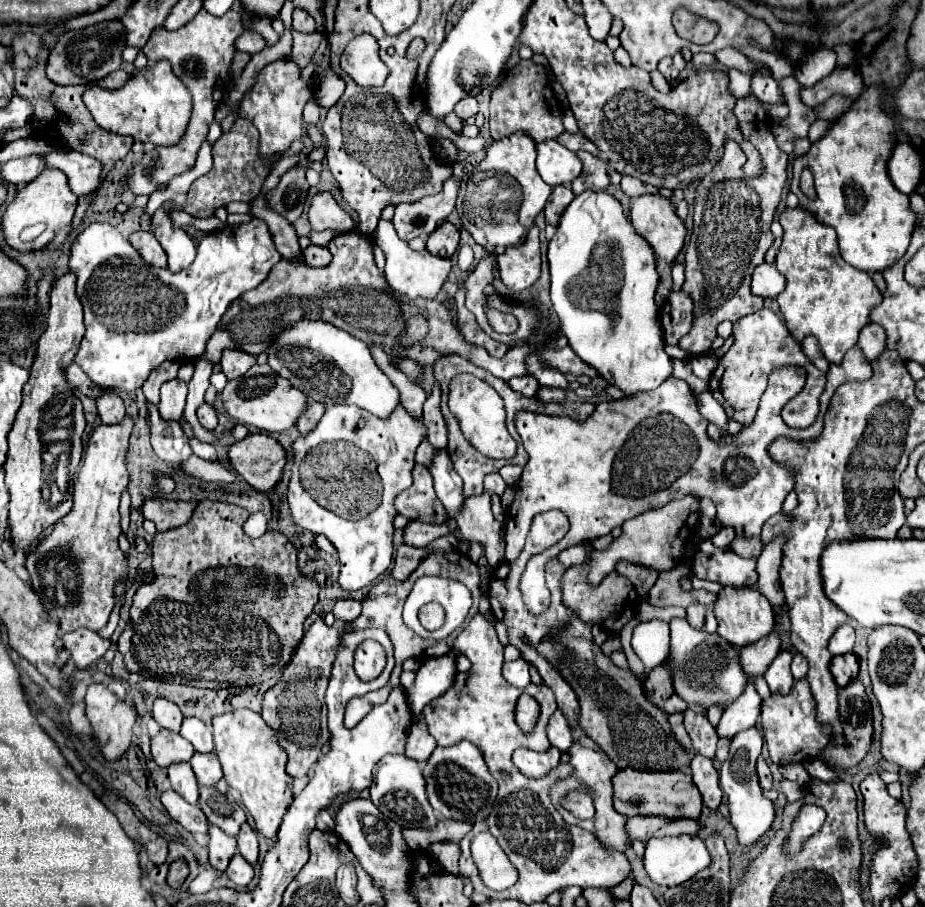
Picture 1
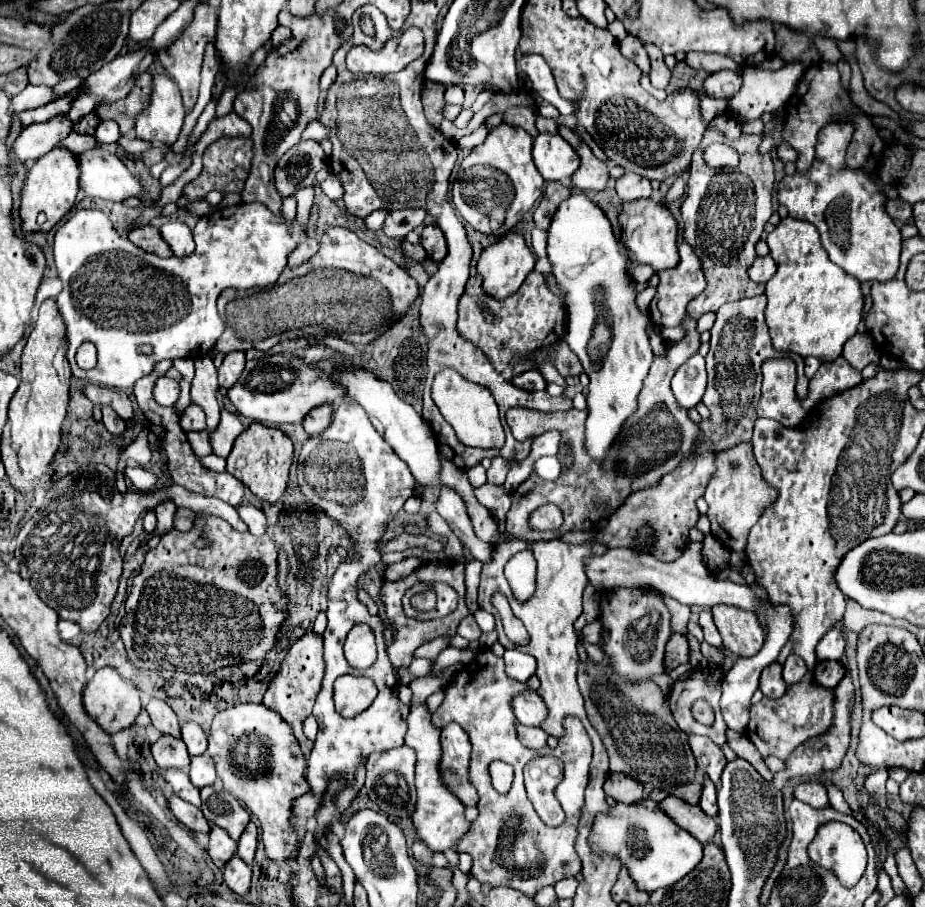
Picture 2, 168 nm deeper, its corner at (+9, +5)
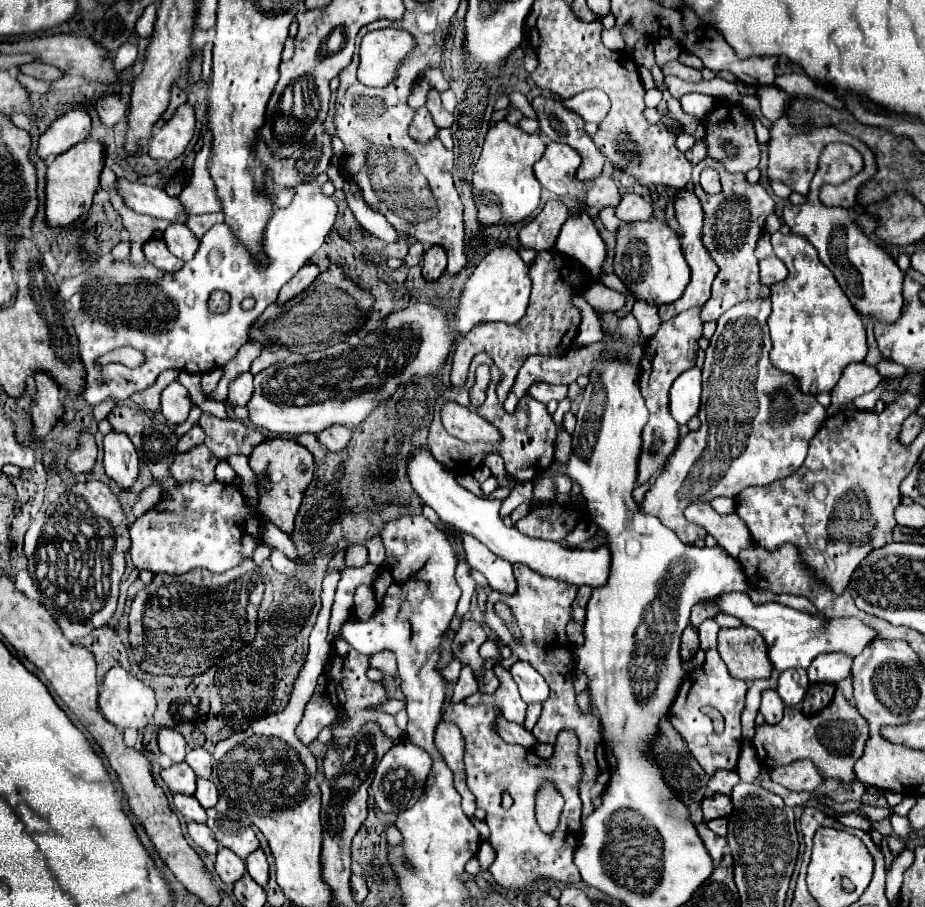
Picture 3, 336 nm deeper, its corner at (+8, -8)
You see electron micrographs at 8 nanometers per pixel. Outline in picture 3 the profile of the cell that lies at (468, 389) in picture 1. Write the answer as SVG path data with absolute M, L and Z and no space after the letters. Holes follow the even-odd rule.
M447 402L443 406L443 426L445 430L465 442L495 442L499 440L497 428L493 428L487 420L477 416L475 412L459 406L457 402Z

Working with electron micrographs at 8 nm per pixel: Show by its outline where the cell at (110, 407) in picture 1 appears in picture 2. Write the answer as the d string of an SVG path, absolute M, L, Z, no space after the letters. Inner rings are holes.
M100 407L100 409L102 409L102 423L104 423L104 427L112 435L120 435L126 429L124 421L116 415L116 411L112 411L112 407Z

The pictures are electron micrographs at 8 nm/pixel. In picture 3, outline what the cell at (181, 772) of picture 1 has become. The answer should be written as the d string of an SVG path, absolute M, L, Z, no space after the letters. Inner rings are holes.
M175 794L173 796L173 804L177 806L177 810L191 822L207 822L207 814L203 810L203 806L197 802L195 796L185 796L185 794Z

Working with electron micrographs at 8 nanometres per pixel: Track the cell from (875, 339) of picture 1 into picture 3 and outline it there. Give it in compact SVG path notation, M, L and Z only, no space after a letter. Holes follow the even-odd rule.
M851 364L851 366L847 366L841 380L837 382L837 386L831 392L833 406L839 408L843 404L853 402L857 396L875 390L881 380L883 380L883 376L869 364Z

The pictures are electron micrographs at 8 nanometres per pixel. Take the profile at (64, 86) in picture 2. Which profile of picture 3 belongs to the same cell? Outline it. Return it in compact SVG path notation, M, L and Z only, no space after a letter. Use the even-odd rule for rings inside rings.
M132 43L123 44L113 60L116 70L124 71L131 67L138 58L138 46Z

